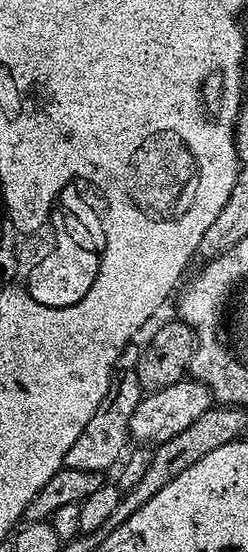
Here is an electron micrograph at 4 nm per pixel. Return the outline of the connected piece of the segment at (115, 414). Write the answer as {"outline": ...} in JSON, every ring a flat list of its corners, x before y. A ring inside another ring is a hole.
{"outline":[[133,343,122,351,118,369,119,372,128,374,121,381,119,378,115,382,114,387,109,389,106,399,102,399,98,411,94,411,94,419,90,419,90,423,86,423,86,427,82,427,82,435,78,435,78,439,74,439,70,451,66,451,64,468,103,474,104,469,110,468,112,464,115,466,125,456,130,445,130,415,134,415,134,409,138,407,142,396,142,390,135,375,136,361,140,358,140,350,141,346]]}

